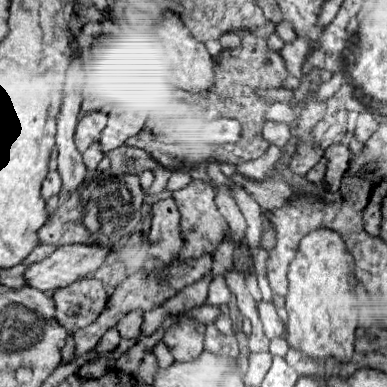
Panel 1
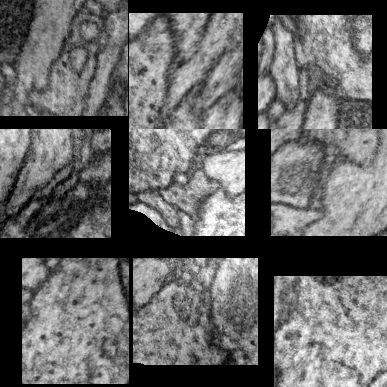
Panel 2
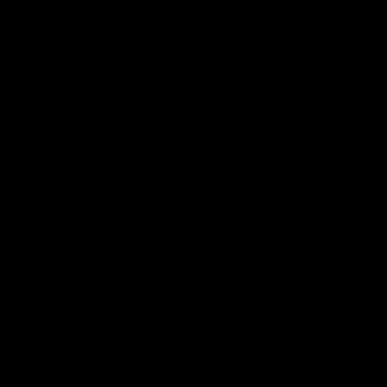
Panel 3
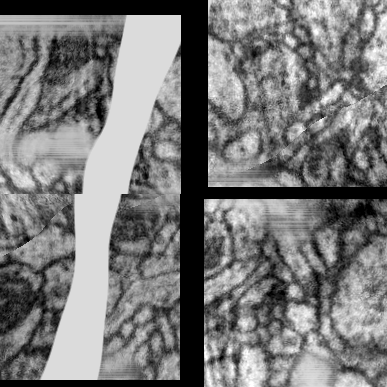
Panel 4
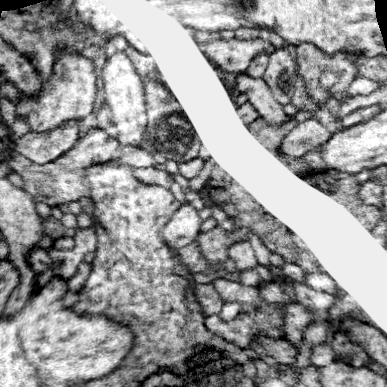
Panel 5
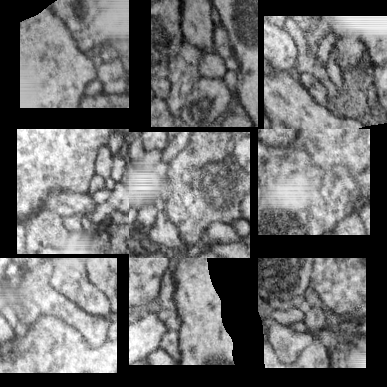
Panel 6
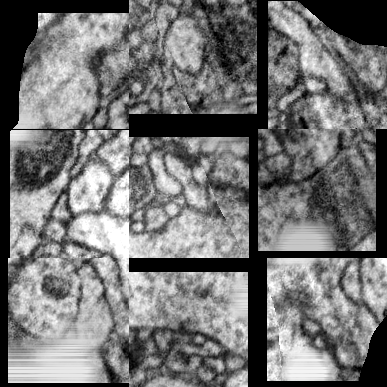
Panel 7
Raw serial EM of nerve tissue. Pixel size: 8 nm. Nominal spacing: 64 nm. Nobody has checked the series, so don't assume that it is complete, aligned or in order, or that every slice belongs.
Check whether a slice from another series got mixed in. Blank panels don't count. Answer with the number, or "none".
2

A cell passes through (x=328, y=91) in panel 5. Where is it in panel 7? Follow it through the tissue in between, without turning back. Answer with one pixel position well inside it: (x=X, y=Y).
(x=114, y=70)

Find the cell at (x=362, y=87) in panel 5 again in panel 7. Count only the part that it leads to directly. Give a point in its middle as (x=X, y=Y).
(x=122, y=120)

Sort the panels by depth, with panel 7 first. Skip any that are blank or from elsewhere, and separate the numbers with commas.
7, 6, 5, 1, 4

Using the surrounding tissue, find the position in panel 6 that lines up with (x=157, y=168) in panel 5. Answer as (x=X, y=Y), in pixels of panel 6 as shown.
(x=111, y=153)

